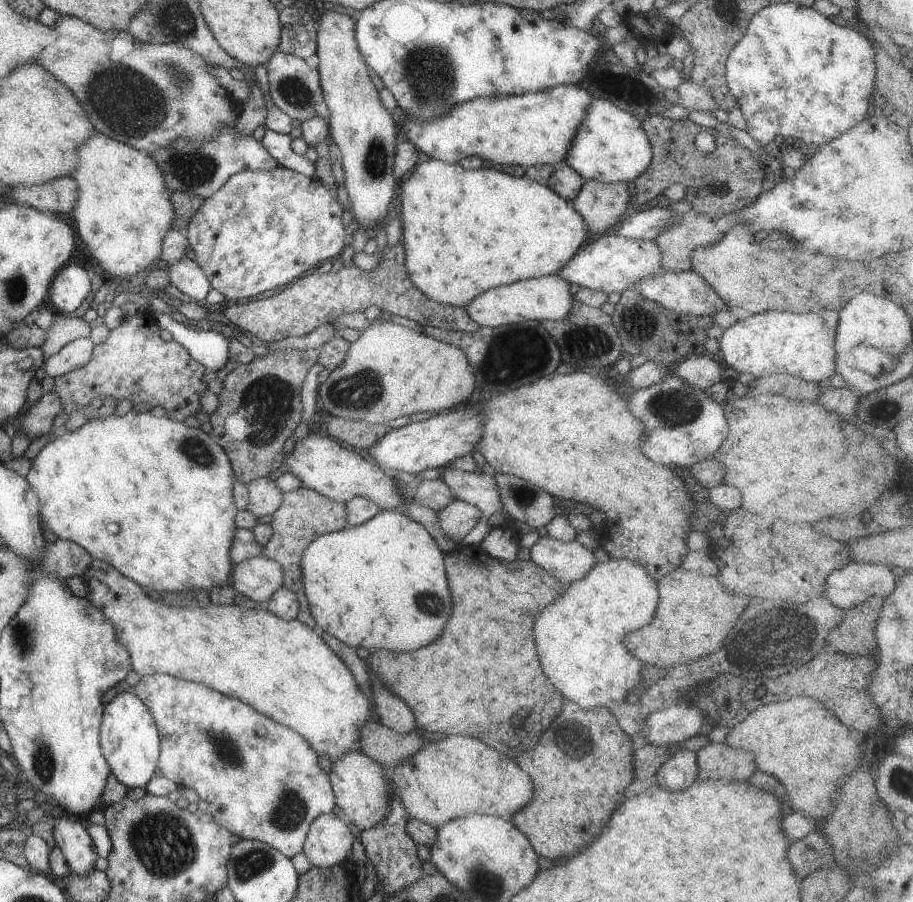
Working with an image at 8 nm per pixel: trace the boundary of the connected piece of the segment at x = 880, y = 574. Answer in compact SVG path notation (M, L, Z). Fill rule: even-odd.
M849 563L844 568L833 570L825 578L823 596L839 609L852 608L869 596L887 597L893 592L897 580L881 564Z

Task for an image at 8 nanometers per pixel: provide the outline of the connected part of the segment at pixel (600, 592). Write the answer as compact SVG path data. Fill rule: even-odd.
M623 558L597 562L583 578L573 580L535 620L533 634L539 664L561 696L581 708L615 710L640 682L641 662L631 660L621 638L651 622L657 606L656 581L645 568Z

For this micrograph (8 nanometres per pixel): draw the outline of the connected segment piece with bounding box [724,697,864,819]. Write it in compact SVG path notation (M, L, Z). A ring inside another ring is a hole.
M789 697L756 707L731 726L724 744L751 752L757 761L757 769L782 783L792 810L826 819L838 797L834 787L839 784L838 776L853 772L864 762L861 741L853 737L821 702L807 697ZM841 756L847 756L847 768L839 766Z

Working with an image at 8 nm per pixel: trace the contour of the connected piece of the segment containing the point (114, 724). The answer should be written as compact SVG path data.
M129 692L111 693L102 705L99 745L110 773L127 789L144 788L156 776L160 750L159 735L151 712L135 694Z

